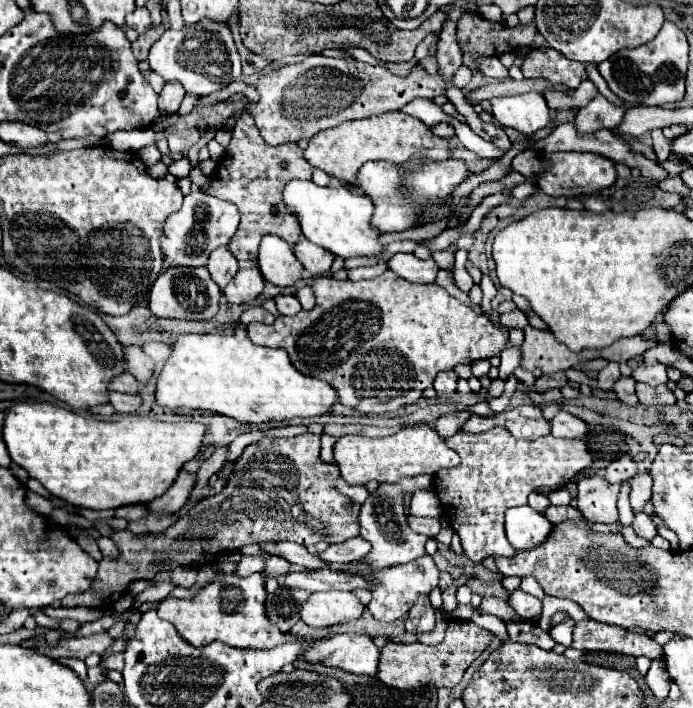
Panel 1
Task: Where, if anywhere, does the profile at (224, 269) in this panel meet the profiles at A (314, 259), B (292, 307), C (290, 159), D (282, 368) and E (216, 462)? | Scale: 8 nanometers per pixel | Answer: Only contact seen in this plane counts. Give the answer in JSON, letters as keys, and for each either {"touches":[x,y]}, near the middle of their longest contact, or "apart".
{"A":"apart","B":"apart","C":{"touches":[232,253]},"D":"apart","E":"apart"}

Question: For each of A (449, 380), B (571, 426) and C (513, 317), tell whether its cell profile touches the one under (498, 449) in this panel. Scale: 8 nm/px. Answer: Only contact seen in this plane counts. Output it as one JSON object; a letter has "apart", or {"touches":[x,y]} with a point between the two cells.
{"A":"apart","B":{"touches":[567,437]},"C":"apart"}

